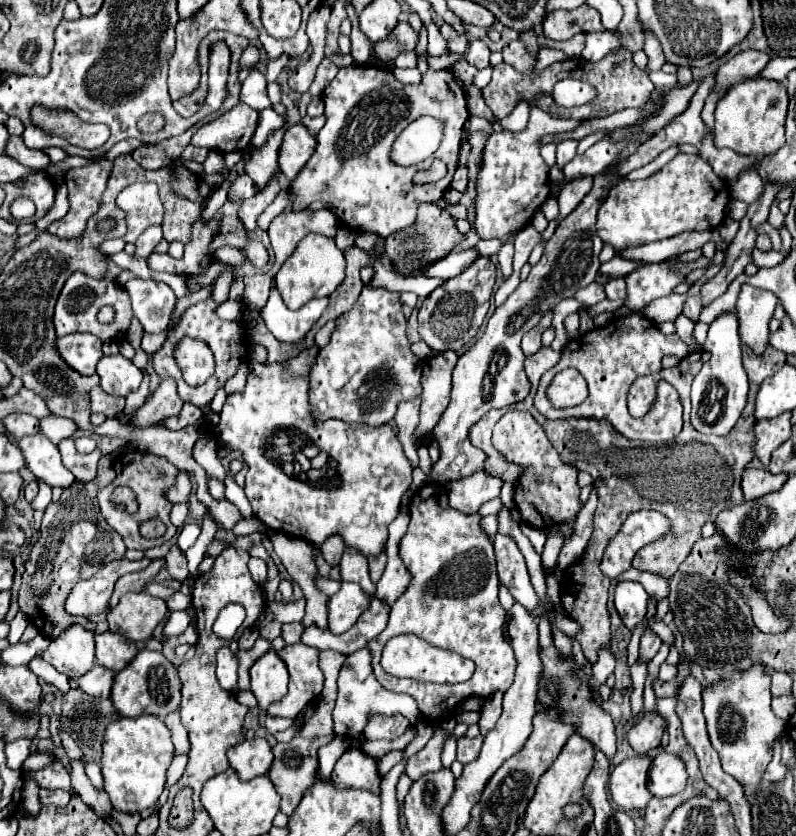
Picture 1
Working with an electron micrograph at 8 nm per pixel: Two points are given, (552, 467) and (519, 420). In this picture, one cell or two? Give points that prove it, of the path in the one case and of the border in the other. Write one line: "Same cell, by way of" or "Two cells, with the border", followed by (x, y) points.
Same cell, by way of (547, 472)

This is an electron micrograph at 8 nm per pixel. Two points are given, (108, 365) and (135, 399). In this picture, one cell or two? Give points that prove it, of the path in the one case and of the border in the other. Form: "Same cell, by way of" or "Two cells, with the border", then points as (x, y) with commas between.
Two cells, with the border (125, 397), (127, 397), (131, 392), (135, 392), (140, 387), (143, 380), (141, 369)

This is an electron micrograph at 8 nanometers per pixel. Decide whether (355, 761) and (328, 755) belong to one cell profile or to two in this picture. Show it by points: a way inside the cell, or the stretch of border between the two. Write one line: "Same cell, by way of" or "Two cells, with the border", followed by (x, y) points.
Two cells, with the border (332, 781), (332, 773), (337, 760), (352, 745)

